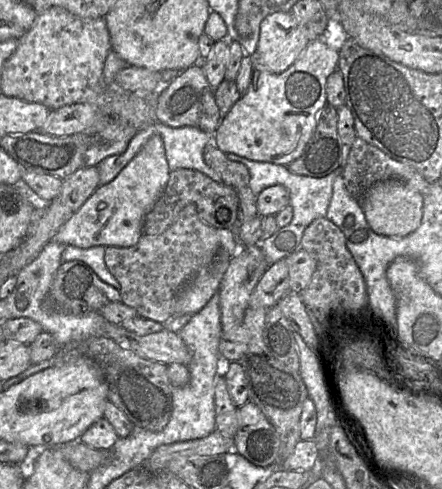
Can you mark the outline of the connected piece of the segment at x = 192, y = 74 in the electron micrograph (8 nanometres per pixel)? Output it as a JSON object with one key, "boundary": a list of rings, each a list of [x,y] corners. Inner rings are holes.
{"boundary":[[[195,64],[164,84],[158,91],[156,120],[170,127],[192,126],[214,135],[222,119],[201,64]]]}

